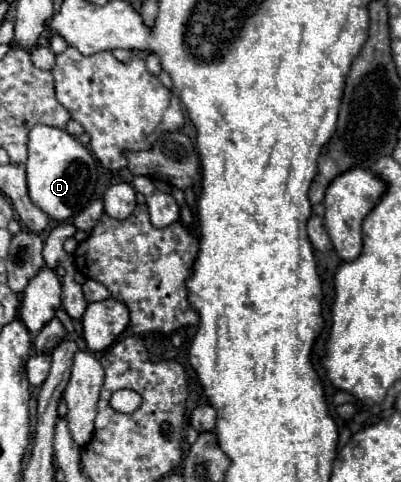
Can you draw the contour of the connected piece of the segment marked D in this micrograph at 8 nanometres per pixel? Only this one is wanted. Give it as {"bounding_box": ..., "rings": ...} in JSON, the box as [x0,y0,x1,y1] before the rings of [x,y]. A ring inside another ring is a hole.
{"bounding_box":[26,125,98,221],"rings":[[[36,125],[30,131],[26,175],[32,203],[56,221],[66,221],[78,215],[90,203],[98,179],[96,159],[90,149],[68,131],[50,125]]]}

